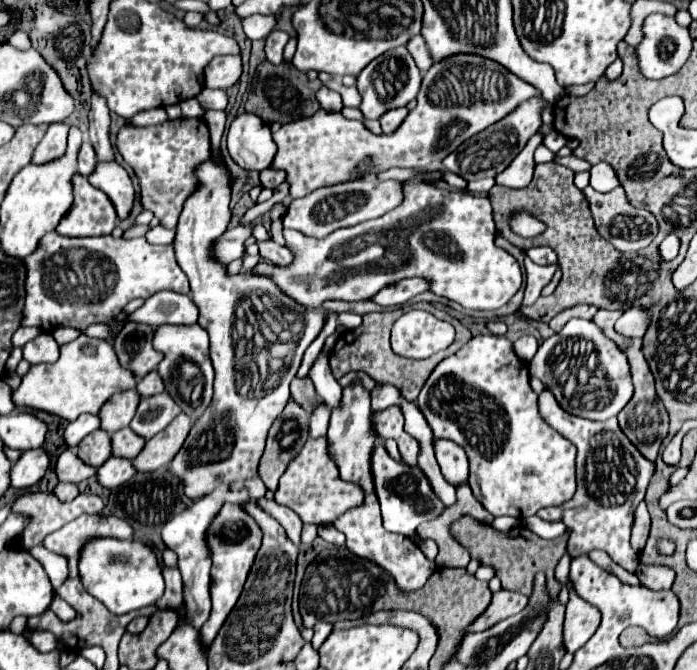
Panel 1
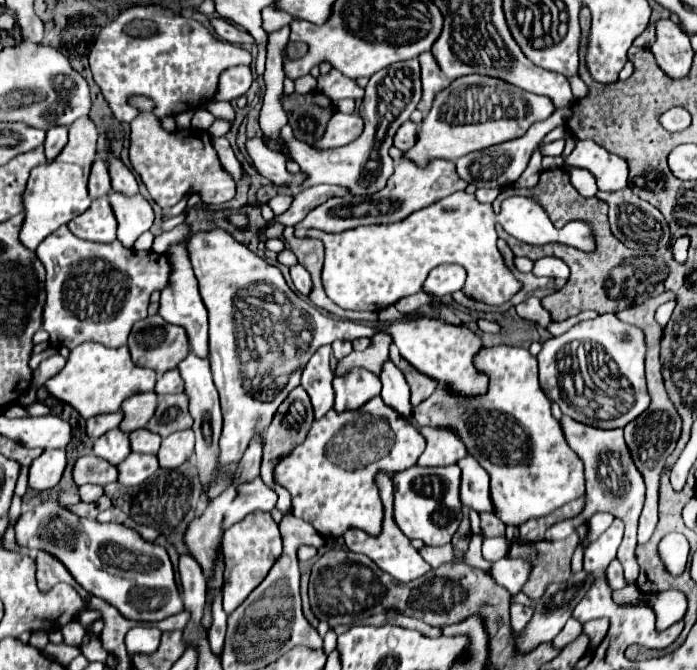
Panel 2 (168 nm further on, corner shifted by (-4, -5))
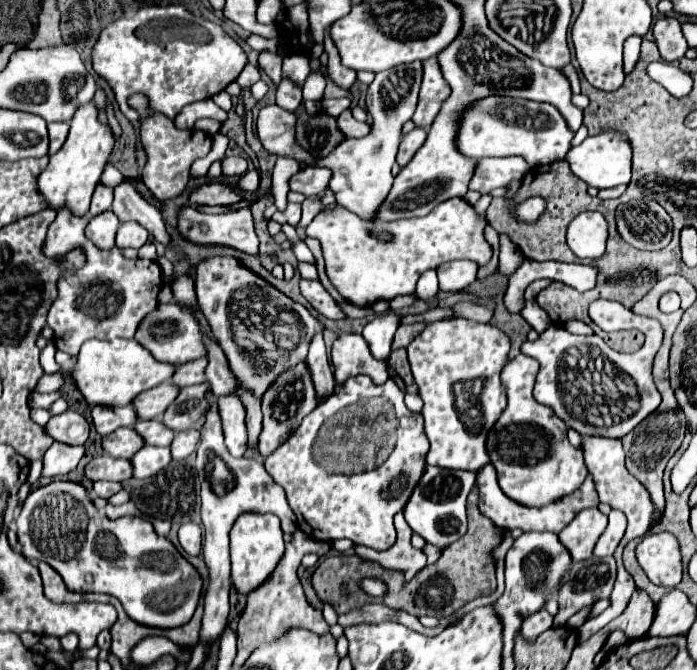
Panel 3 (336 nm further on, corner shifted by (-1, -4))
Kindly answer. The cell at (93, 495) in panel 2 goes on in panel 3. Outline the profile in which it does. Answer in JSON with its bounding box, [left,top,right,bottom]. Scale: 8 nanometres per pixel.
[94,482,122,498]

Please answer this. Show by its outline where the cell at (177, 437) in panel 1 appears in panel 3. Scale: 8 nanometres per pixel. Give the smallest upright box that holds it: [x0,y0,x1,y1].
[170,430,200,460]

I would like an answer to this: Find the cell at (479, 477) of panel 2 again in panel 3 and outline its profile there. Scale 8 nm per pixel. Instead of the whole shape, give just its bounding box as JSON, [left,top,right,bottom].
[476,464,598,534]

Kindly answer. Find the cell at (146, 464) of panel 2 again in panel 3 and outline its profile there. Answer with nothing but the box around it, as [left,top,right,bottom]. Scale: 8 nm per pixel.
[132,446,170,478]

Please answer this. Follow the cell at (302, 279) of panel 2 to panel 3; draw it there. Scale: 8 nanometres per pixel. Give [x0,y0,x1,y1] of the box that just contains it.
[300,278,344,320]

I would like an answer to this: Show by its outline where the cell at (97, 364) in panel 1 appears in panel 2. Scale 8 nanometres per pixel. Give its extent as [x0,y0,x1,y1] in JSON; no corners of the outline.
[45,343,157,419]

